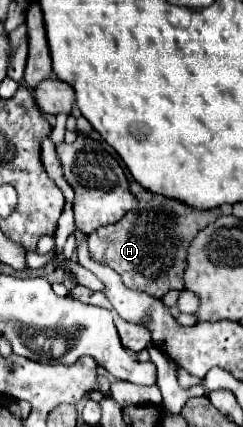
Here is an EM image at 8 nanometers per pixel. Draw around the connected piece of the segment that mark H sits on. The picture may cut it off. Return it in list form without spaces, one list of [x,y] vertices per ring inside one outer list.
[[[135,181],[129,183],[129,191],[139,201],[139,209],[127,213],[117,223],[93,231],[89,235],[89,255],[93,255],[97,263],[115,269],[121,275],[127,289],[143,291],[157,299],[161,299],[171,289],[181,291],[187,247],[191,245],[191,241],[201,229],[217,221],[221,211],[191,209],[179,201],[167,199],[163,195],[155,195],[143,189],[141,185],[137,185]]]

